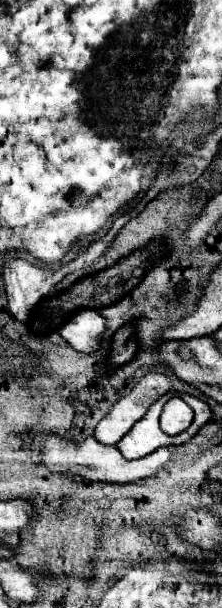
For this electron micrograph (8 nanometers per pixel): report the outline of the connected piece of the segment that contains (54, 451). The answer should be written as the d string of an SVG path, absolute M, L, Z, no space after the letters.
M49 433L43 447L43 457L41 457L41 463L51 471L51 473L61 473L61 475L79 475L83 479L89 479L89 481L111 481L111 483L127 483L127 481L135 481L135 479L143 479L143 477L151 477L157 473L157 469L161 465L165 465L169 459L171 459L171 453L167 447L159 449L159 451L153 451L141 459L135 459L135 461L129 461L121 455L121 451L115 447L115 445L103 445L103 443L97 443L97 439L89 437L81 443L75 443L75 441L69 441L69 439L63 439L61 435L57 433Z

